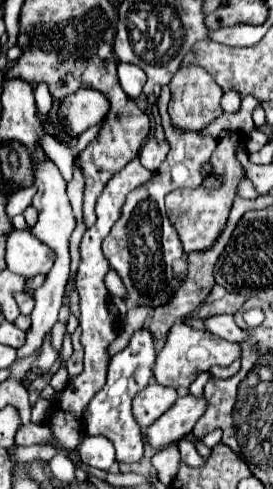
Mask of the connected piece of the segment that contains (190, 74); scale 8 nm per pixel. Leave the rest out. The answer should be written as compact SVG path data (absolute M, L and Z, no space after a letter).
M181 67L179 73L175 73L175 77L169 83L171 89L171 105L169 105L169 113L171 119L175 121L175 125L183 127L183 129L199 129L209 125L215 117L219 117L223 113L221 109L221 95L223 89L215 83L215 79L203 69L203 67Z

